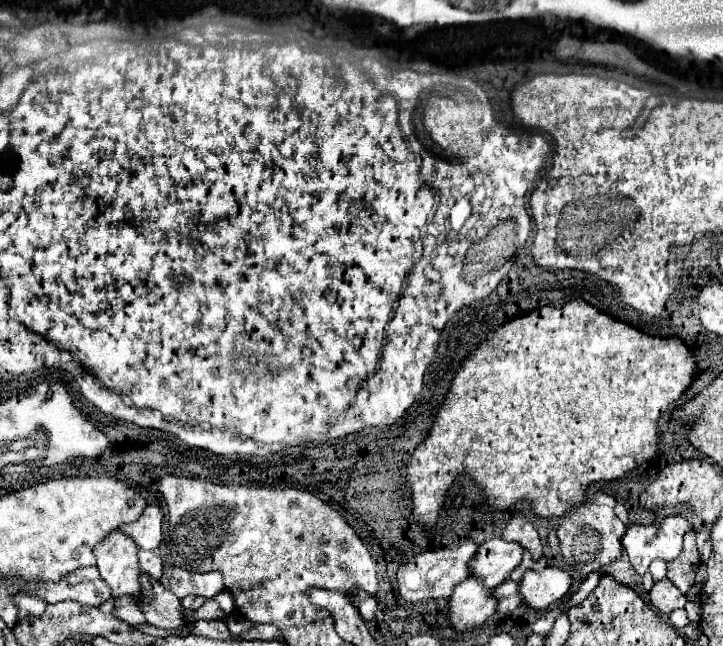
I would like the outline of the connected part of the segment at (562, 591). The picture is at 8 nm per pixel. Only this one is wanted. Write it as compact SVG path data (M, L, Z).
M546 567L542 571L528 569L520 581L520 595L524 595L524 603L528 607L546 609L566 597L570 585L572 577L558 567Z

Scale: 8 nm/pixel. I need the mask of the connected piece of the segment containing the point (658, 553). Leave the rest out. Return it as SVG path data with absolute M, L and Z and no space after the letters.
M666 515L662 521L652 523L652 525L628 525L626 533L620 537L620 543L624 545L636 573L644 575L648 571L648 565L654 559L662 559L662 561L670 561L672 557L678 557L682 551L682 537L686 531L692 531L694 525L684 517L684 515Z

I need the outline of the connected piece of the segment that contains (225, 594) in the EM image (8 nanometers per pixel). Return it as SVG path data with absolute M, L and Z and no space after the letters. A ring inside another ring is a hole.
M222 591L220 595L216 595L216 597L212 597L212 599L220 603L220 607L224 609L226 615L230 615L230 613L236 609L236 603L234 603L234 597L232 597L230 591Z

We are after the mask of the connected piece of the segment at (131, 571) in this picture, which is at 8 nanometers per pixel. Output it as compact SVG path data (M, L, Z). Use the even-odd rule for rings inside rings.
M112 531L100 545L94 547L100 577L108 583L114 597L140 593L138 547L122 531Z

